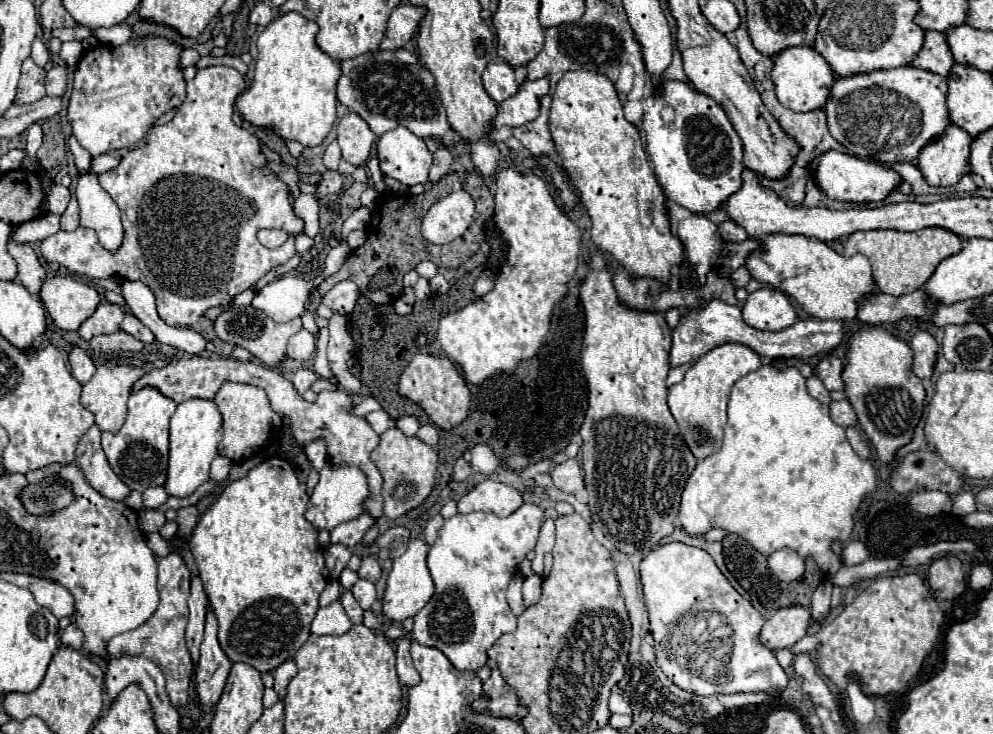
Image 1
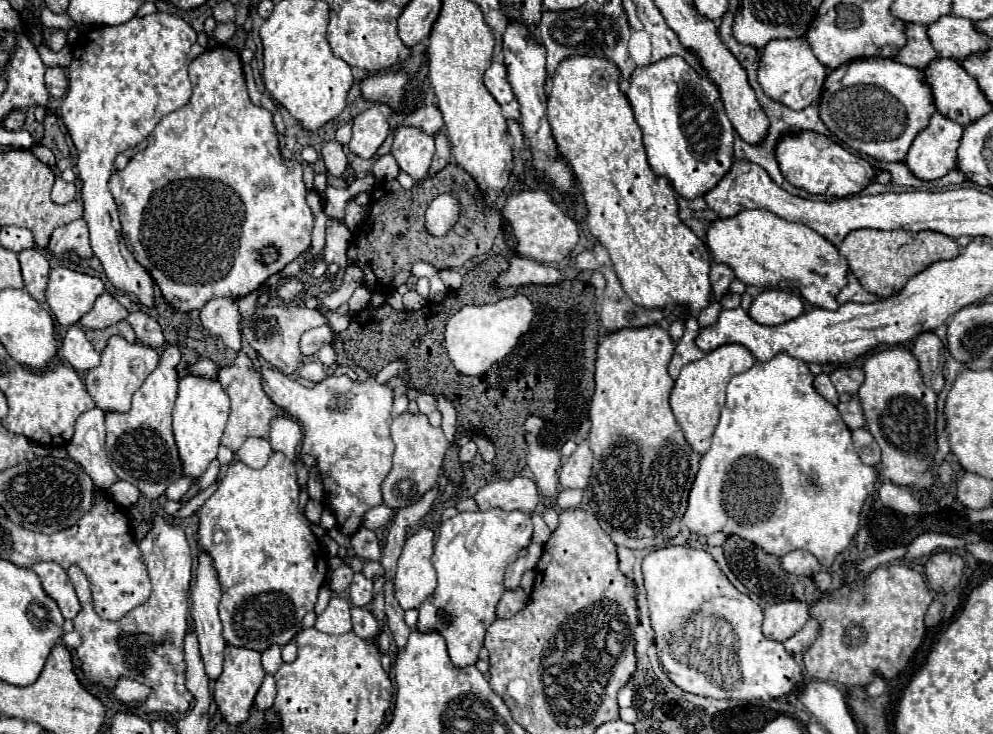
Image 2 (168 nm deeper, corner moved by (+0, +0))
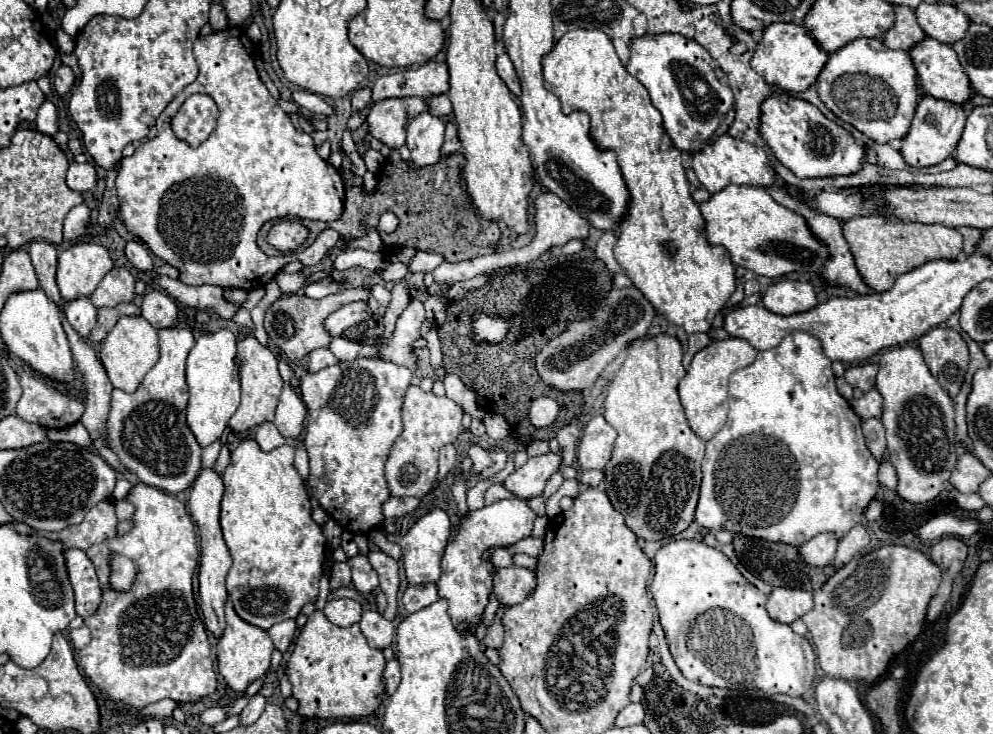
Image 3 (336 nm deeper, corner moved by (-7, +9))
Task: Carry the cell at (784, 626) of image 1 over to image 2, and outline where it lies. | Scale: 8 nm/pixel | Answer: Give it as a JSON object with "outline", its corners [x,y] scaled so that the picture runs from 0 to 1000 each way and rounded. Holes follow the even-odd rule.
{"outline":[[[788,819],[769,832],[769,865],[779,873],[792,873],[802,865],[816,841],[814,822]]]}

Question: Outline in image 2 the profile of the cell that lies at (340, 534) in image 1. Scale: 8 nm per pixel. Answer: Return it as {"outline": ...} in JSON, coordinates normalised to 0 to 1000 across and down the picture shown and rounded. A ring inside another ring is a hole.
{"outline":[[[389,688],[375,691],[373,696],[369,696],[369,699],[367,699],[363,718],[369,718],[369,721],[379,723],[379,721],[387,718],[387,715],[389,715],[389,713],[395,707],[395,699],[397,699],[397,696],[395,696],[393,691],[389,691]]]}

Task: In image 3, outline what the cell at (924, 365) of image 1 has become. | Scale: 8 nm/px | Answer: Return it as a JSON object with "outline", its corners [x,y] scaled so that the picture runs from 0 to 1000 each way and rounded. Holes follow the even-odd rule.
{"outline":[[[944,444],[925,460],[925,474],[944,520],[956,540],[964,540],[976,501],[976,477],[966,452]]]}

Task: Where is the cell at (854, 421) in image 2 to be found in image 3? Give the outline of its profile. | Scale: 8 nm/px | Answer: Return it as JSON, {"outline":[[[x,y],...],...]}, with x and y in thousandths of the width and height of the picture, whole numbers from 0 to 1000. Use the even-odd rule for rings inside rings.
{"outline":[[[879,529],[879,531],[871,534],[869,542],[859,545],[857,553],[859,553],[861,564],[863,564],[867,572],[887,569],[887,561],[889,561],[889,540]]]}

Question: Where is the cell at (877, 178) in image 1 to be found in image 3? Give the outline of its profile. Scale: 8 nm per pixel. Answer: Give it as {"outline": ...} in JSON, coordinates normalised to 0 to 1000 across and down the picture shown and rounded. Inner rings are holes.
{"outline":[[[780,125],[766,139],[764,180],[780,215],[805,243],[859,237],[867,229],[867,218],[871,215],[871,202],[865,199],[849,172],[829,158],[817,139],[793,131],[791,125]]]}

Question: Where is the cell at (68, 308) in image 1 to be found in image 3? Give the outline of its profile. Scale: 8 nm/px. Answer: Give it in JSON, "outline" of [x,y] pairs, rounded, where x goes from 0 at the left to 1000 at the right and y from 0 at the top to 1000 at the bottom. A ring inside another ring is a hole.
{"outline":[[[78,330],[59,346],[57,390],[63,409],[90,403],[104,376],[114,365],[114,354],[106,335],[94,330]]]}

